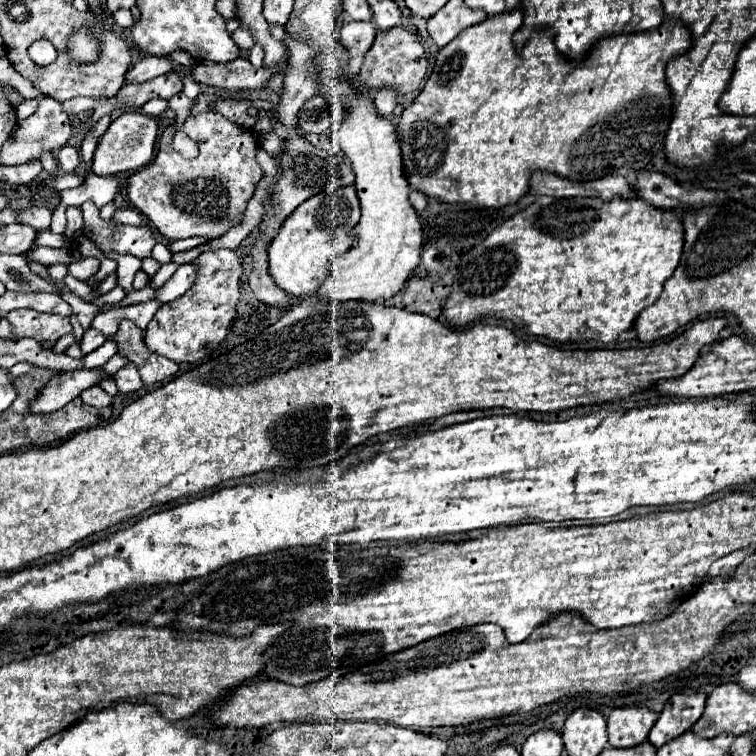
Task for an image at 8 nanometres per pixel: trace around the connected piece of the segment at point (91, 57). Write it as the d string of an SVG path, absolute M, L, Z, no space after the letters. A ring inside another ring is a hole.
M80 27L70 35L66 51L72 57L72 63L80 65L80 63L94 63L96 59L100 59L102 47L98 37L88 27Z

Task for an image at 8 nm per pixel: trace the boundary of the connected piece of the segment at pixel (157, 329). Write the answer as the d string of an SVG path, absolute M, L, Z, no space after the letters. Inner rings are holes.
M206 251L194 261L194 267L194 285L182 297L162 305L156 311L156 321L150 321L144 333L148 351L162 355L174 363L196 363L210 355L228 335L228 327L236 315L242 275L242 265L236 251Z

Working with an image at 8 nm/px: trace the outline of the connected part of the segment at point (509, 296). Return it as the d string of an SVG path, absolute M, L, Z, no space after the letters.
M538 197L532 205L528 205L524 211L516 213L514 217L510 217L508 221L504 221L500 227L496 227L486 241L482 241L480 245L476 245L472 251L468 251L466 255L462 255L460 265L458 265L458 275L456 281L452 285L452 295L446 301L444 307L444 315L448 317L448 321L454 327L466 327L470 325L470 321L478 321L480 317L486 319L500 319L500 321L512 321L514 325L522 323L528 325L532 335L538 337L548 337L552 341L558 343L584 343L584 341L600 341L600 343L612 343L618 339L618 335L626 329L630 329L634 325L634 319L640 315L640 311L644 311L646 307L650 307L662 293L662 285L664 279L668 279L674 269L680 263L682 257L682 237L684 237L684 227L682 221L678 219L678 215L670 209L658 209L652 203L646 203L644 199L638 197L614 197L610 201L602 201L598 197L574 197L574 199L554 199L554 197Z

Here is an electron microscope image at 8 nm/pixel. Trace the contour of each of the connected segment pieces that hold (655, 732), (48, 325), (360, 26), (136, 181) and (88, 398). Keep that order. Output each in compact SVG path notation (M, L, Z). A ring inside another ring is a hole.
M676 693L668 699L664 705L664 711L660 713L660 719L652 727L652 745L662 747L664 743L680 737L686 733L702 715L706 703L704 693Z
M18 309L18 311L10 311L6 319L10 321L16 339L32 337L38 343L56 345L56 341L62 335L72 333L70 319L60 315L44 315L30 309Z
M348 21L342 25L342 43L348 47L348 53L352 55L348 63L348 75L356 75L360 71L362 59L366 51L372 47L372 41L376 37L376 27L372 21Z
M210 111L188 117L180 129L198 143L200 155L196 159L178 155L170 147L174 127L166 127L154 161L128 177L128 199L168 241L196 235L208 239L222 237L230 227L242 221L246 203L252 199L254 189L264 175L256 163L260 135L254 129L244 129L224 119L220 113Z
M90 387L82 391L80 397L86 405L92 405L92 407L108 407L112 403L112 397L102 387Z

